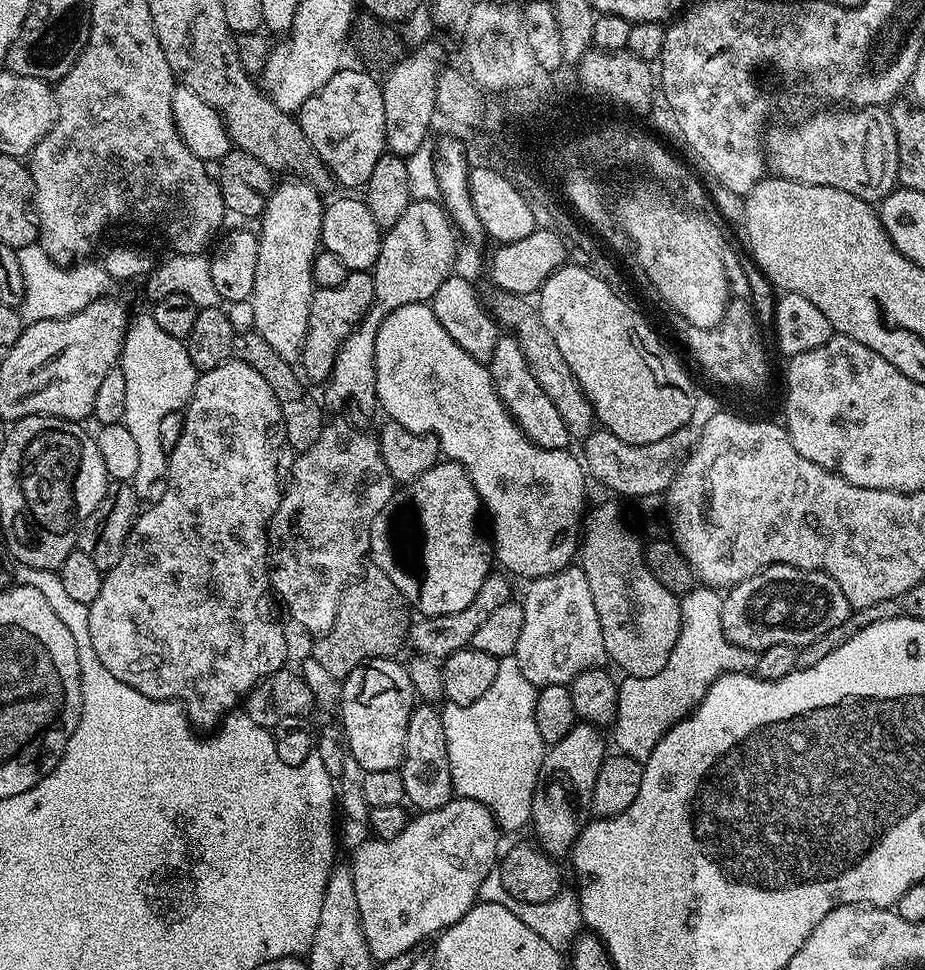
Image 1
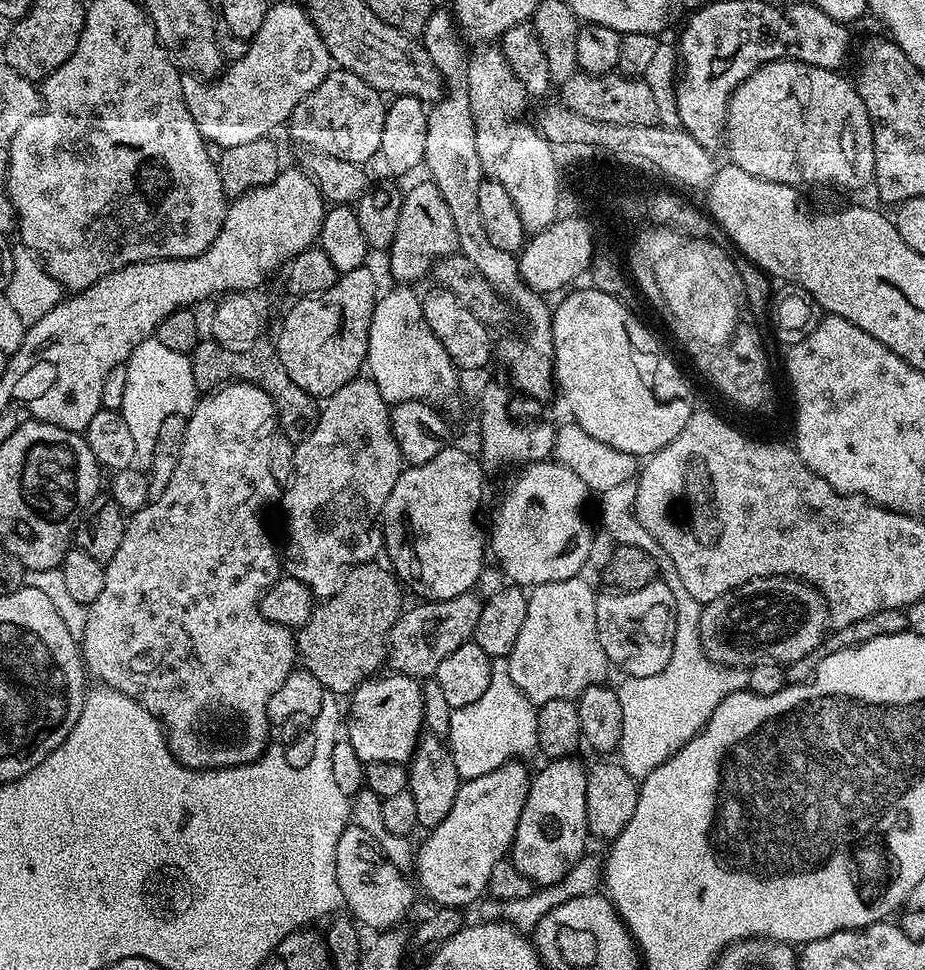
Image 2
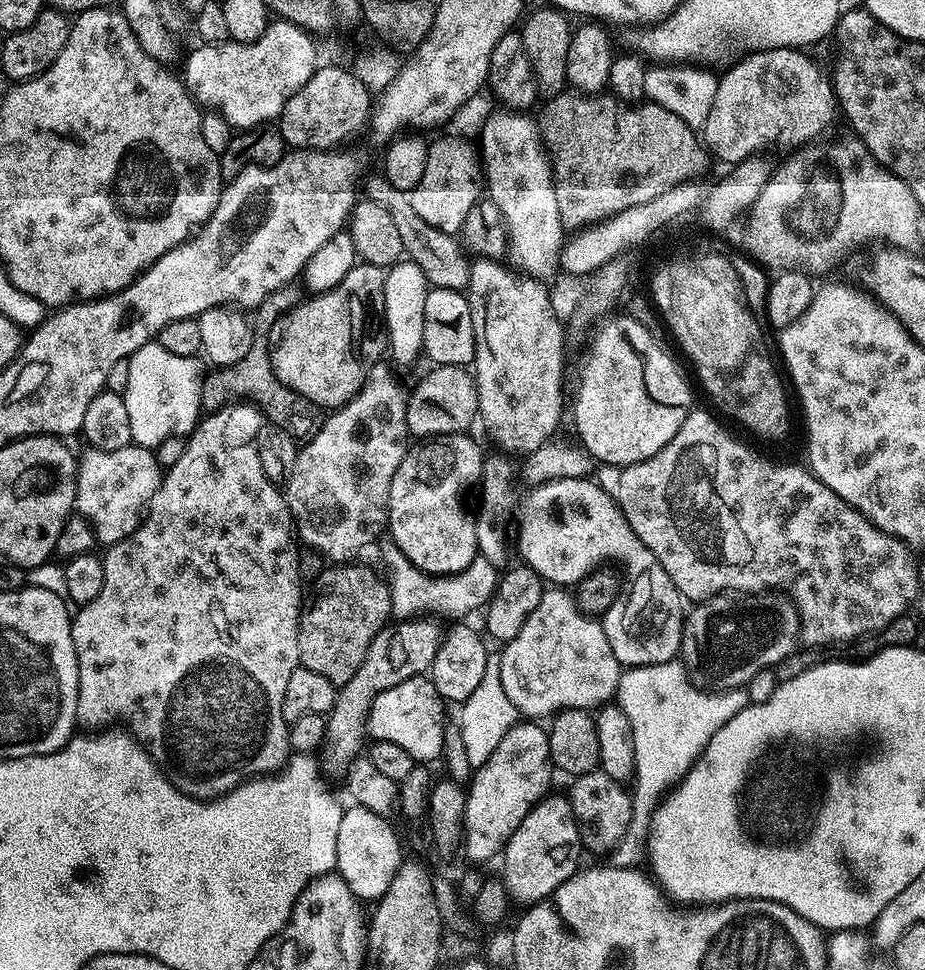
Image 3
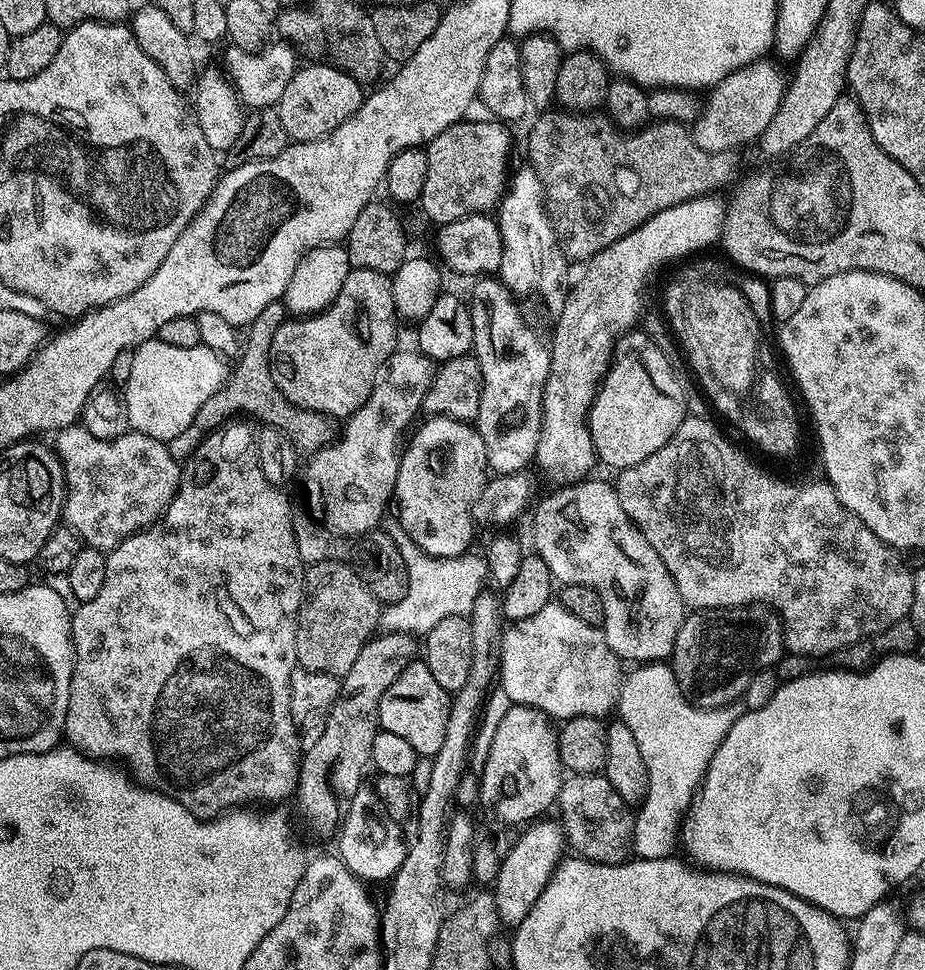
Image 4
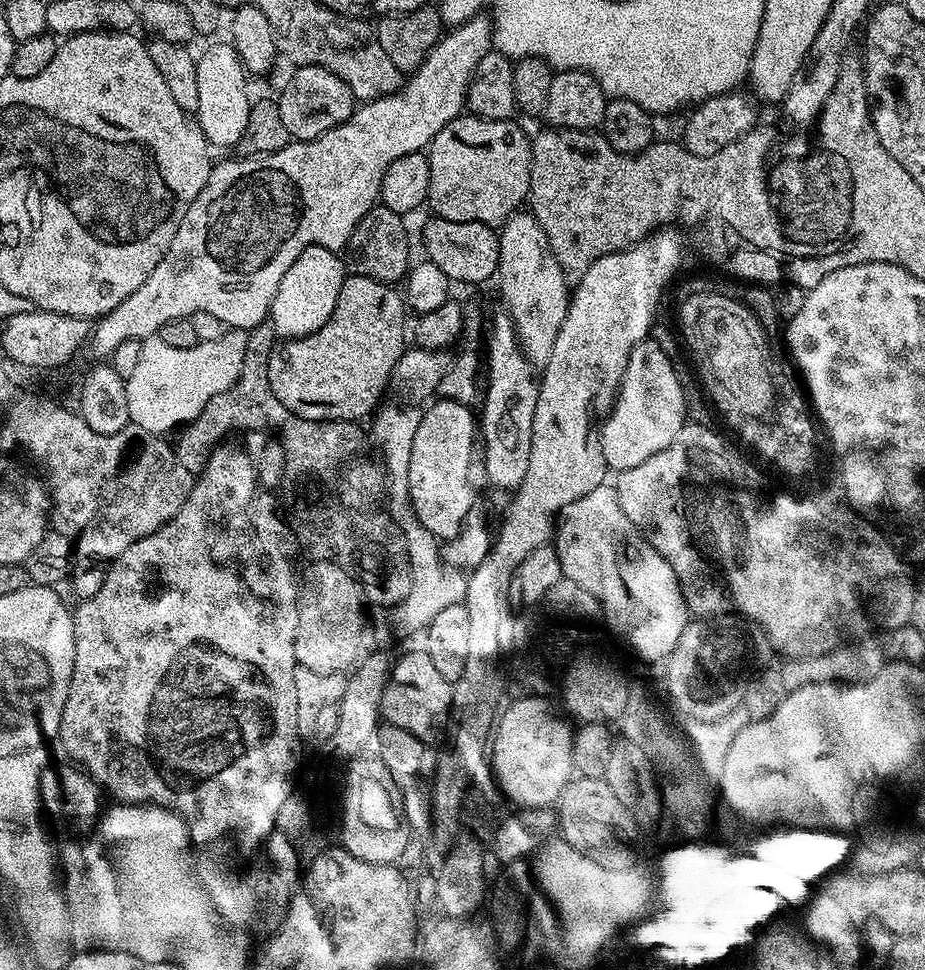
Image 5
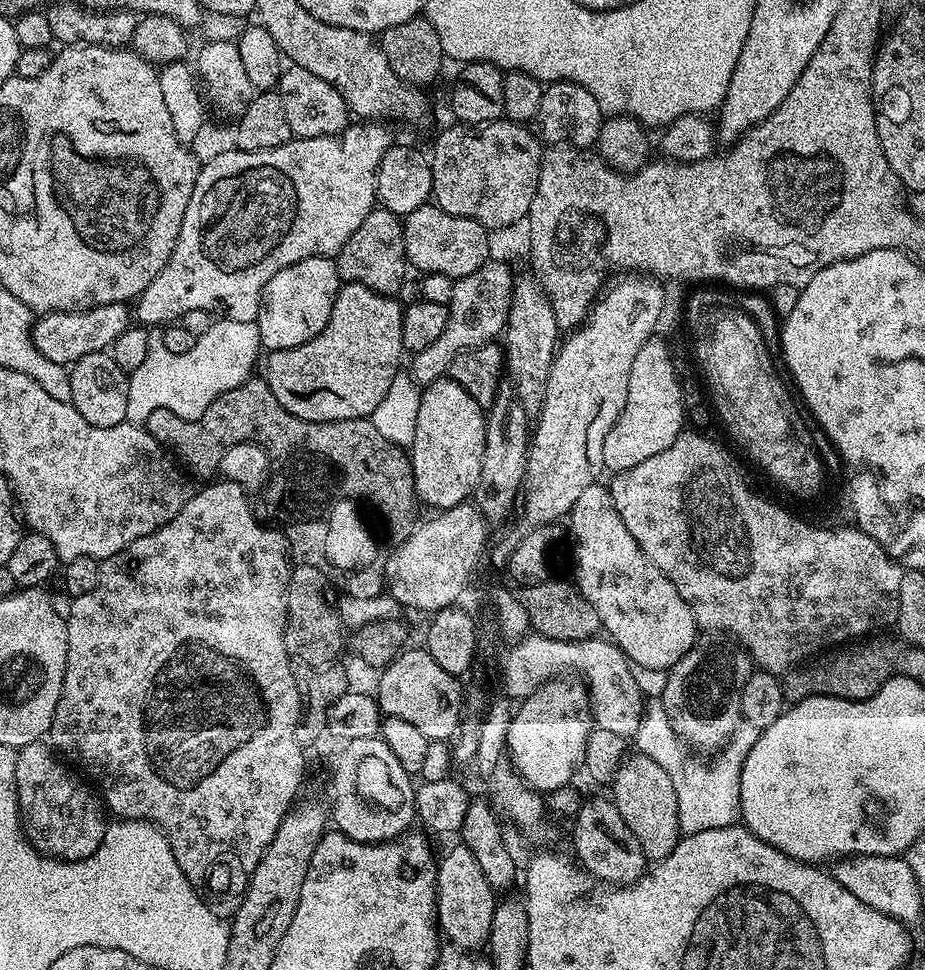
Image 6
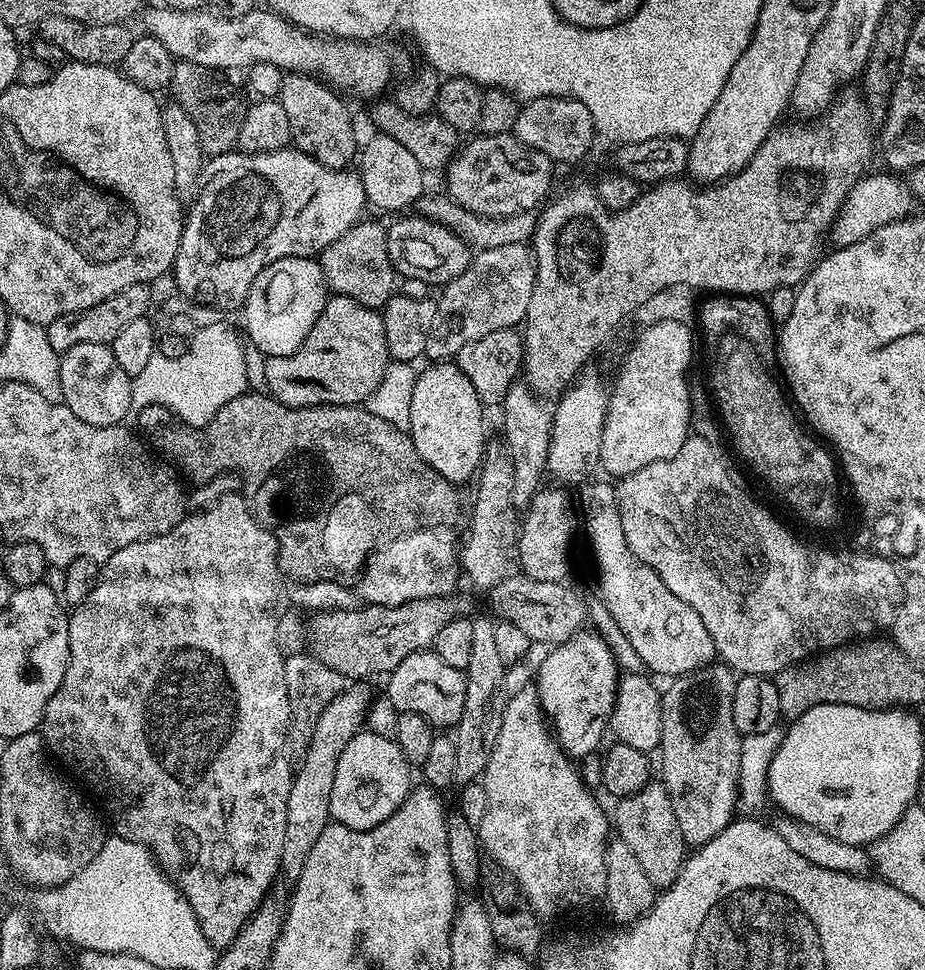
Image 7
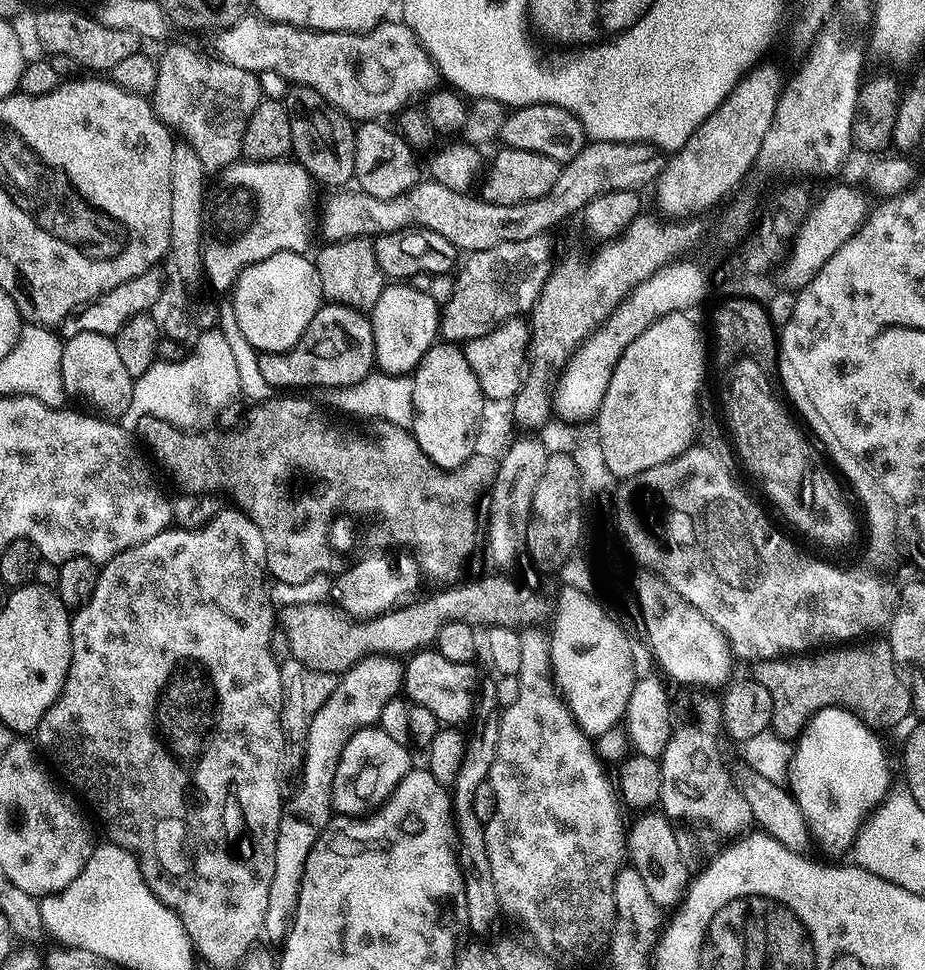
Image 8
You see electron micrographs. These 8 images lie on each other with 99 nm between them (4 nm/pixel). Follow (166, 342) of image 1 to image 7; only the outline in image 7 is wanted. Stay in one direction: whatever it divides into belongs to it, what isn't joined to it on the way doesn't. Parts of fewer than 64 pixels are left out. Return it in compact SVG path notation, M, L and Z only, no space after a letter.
M208 324L205 328L203 325L197 327L182 358L166 358L159 354L150 358L142 374L132 381L129 417L136 417L146 406L160 404L191 428L206 426L226 402L238 398L250 388L248 356L244 353L246 344L241 333L237 332L228 324Z

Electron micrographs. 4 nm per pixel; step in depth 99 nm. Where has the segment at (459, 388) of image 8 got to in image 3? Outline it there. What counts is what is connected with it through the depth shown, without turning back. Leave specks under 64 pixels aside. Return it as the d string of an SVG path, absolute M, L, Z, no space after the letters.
M459 432L453 436L437 436L429 439L427 442L420 442L417 446L409 447L408 452L402 458L402 466L398 466L398 471L394 473L394 482L390 482L390 498L388 499L388 522L386 525L387 531L390 533L390 539L397 544L402 550L402 554L410 560L410 562L420 571L428 576L434 577L451 577L459 572L466 570L473 559L478 555L478 545L476 542L476 522L475 519L464 509L464 495L467 494L468 488L475 489L480 482L482 474L482 466L484 465L485 449L482 450L474 441L471 440L471 435Z

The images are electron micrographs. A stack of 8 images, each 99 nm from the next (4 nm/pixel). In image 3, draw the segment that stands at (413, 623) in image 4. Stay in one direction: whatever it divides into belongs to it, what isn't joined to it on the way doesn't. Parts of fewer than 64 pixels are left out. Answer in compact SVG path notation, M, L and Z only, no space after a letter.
M390 538L379 541L380 558L386 566L385 573L388 575L387 586L391 590L392 613L395 619L409 619L419 615L440 614L444 612L452 618L464 618L477 610L487 607L490 597L497 588L500 577L497 565L490 562L486 557L477 555L471 565L464 571L451 577L428 576L418 570Z

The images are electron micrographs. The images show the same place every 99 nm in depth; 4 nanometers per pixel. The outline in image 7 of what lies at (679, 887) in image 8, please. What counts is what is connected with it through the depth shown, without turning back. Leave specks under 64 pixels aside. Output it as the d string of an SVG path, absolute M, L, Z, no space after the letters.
M650 782L642 790L629 796L621 796L615 801L616 809L611 809L615 835L638 858L646 878L650 878L653 888L669 888L678 878L686 859L686 845L682 830L678 830L678 818L674 818L674 806L670 794L666 794L663 783Z

